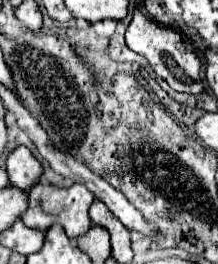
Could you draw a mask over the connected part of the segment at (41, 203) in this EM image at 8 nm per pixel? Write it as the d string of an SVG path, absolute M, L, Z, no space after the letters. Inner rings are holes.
M35 184L29 190L29 208L21 216L21 220L25 222L25 226L37 228L41 232L47 232L49 226L53 226L53 224L61 224L69 238L79 238L81 234L85 234L91 228L91 220L89 220L87 210L89 210L93 200L95 200L93 192L89 192L83 184L73 184L69 188L55 188L55 186L49 186L49 184Z

